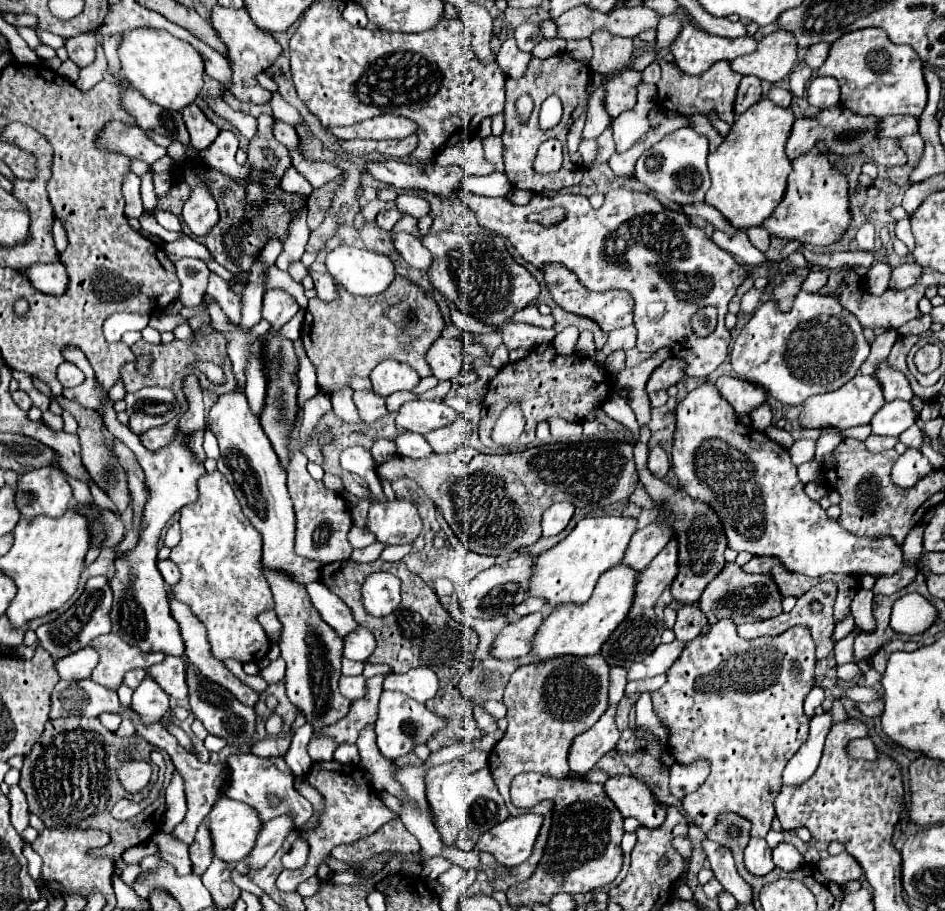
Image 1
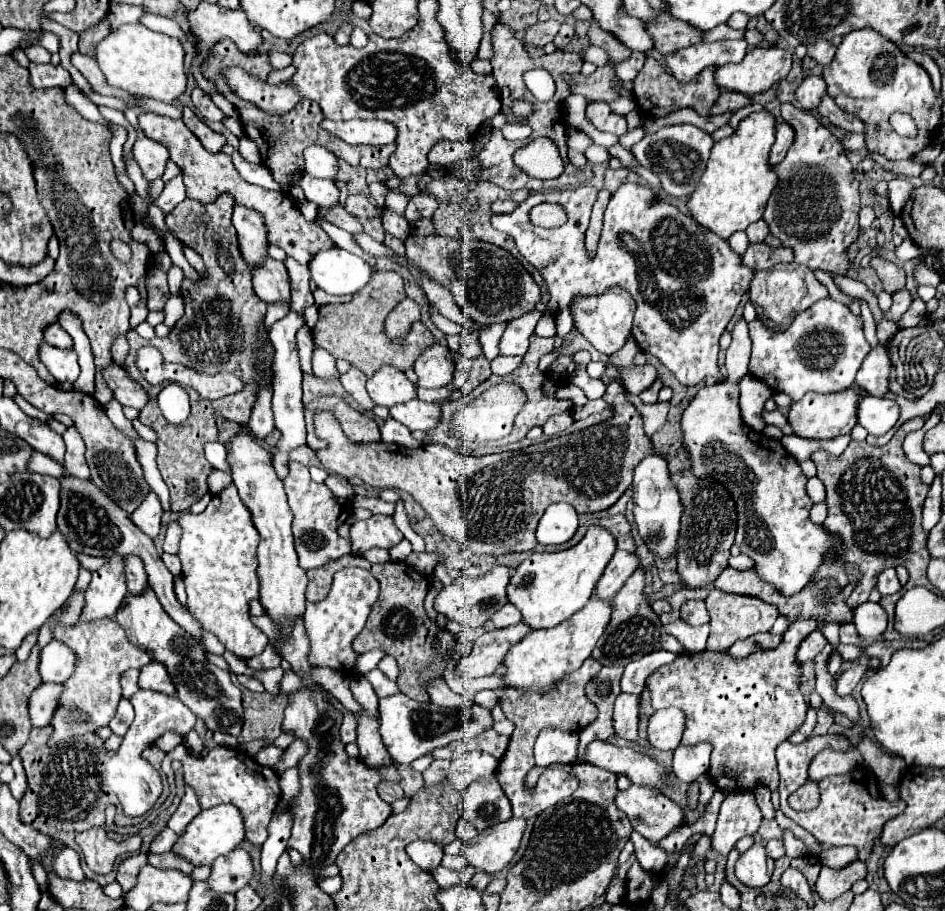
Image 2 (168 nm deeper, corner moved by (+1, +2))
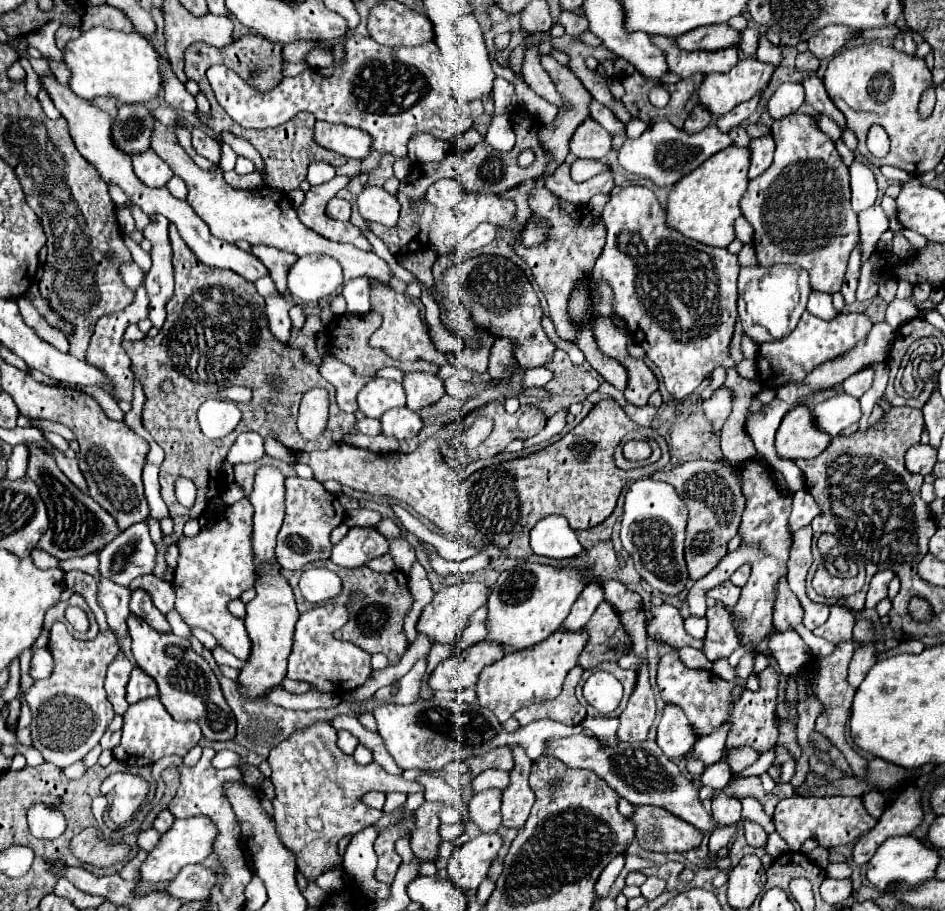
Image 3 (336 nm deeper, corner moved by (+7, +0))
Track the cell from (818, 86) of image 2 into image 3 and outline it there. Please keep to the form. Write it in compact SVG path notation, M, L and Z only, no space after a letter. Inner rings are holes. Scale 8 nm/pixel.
M782 83L768 101L768 111L774 119L796 113L804 103L804 87L800 83Z

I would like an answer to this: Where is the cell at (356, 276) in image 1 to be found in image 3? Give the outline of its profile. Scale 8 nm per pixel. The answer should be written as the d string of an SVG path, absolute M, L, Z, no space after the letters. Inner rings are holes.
M328 255L300 257L288 273L288 289L296 301L314 303L328 297L344 283L340 263Z

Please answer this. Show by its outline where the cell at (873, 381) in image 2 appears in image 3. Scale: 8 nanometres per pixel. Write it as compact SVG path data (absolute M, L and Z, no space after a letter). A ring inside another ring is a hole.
M874 365L864 367L862 371L850 375L850 377L842 383L842 387L844 387L844 391L846 391L848 395L852 395L852 397L862 397L862 395L872 387L872 381L874 381Z

